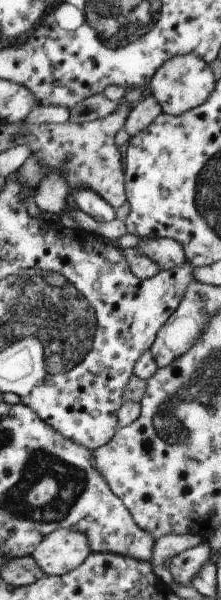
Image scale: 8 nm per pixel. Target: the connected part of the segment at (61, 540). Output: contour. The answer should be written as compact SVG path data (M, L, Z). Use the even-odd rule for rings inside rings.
M59 529L37 545L31 558L46 575L66 575L81 566L91 554L87 537L76 529Z

